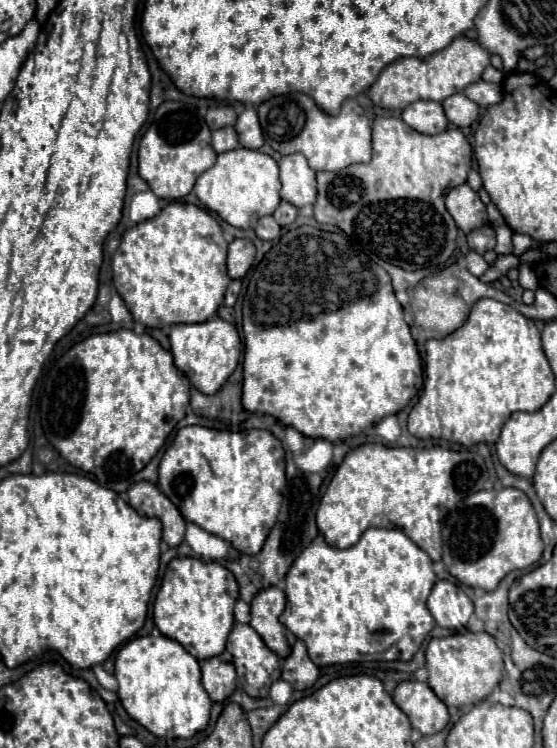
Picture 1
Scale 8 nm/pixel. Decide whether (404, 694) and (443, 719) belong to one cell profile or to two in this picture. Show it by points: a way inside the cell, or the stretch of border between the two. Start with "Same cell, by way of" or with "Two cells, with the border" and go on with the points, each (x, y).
Same cell, by way of (401, 700), (416, 707), (432, 704)

